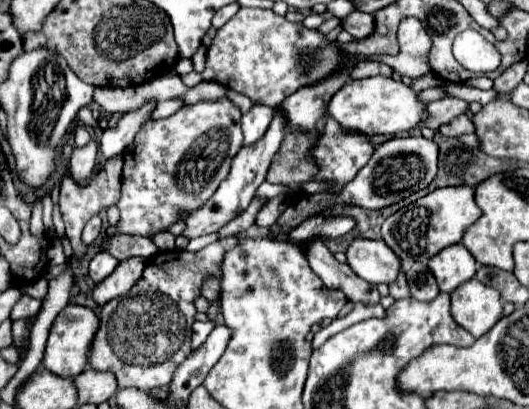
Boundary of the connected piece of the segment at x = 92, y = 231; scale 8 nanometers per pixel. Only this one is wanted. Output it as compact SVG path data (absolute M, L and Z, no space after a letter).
M95 216L93 220L89 220L89 222L87 222L87 226L85 226L85 230L83 230L83 236L81 236L83 244L85 244L85 246L93 244L93 242L95 242L95 238L101 234L101 228L103 228L103 222L101 222L101 218L99 218L99 216Z

